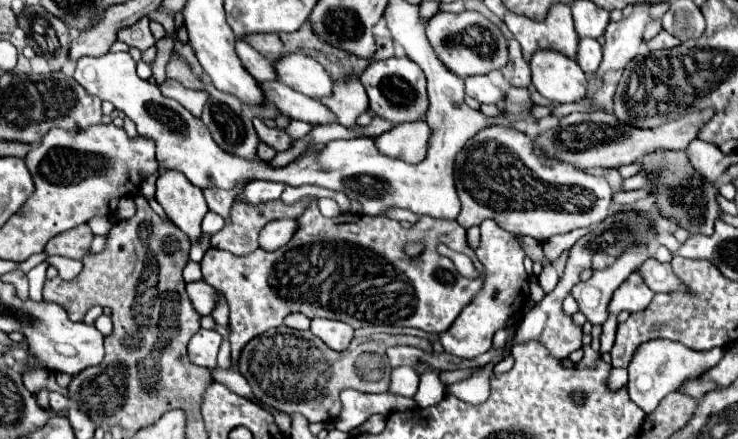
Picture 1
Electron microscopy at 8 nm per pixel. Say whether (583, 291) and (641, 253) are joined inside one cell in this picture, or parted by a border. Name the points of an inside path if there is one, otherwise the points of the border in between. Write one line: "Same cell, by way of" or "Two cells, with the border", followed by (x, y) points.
Same cell, by way of (587, 286)

